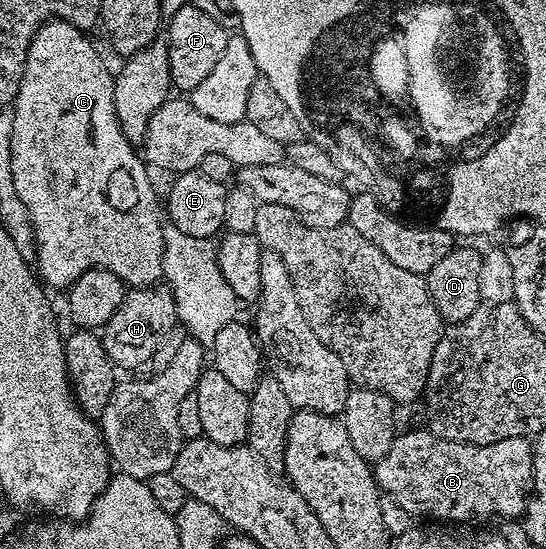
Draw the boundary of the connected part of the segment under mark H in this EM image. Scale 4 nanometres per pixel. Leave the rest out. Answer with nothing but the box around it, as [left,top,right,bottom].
[102,285,177,372]

